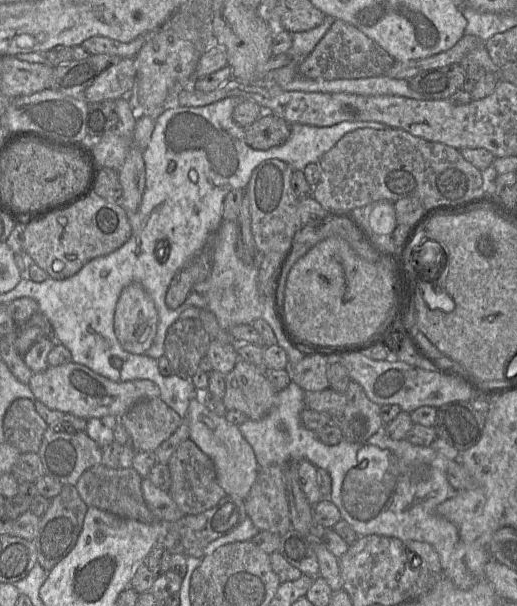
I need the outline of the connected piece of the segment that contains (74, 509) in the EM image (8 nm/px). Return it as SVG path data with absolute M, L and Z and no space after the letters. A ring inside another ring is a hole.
M63 485L61 492L50 500L47 511L40 517L39 531L33 540L37 563L47 572L64 559L76 545L87 510L88 506L73 485Z

